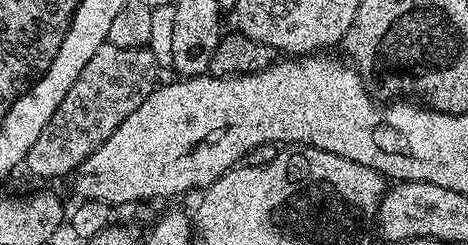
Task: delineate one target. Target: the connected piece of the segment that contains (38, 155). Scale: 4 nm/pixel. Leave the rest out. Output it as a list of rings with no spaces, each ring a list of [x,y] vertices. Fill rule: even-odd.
[[[103,43],[89,65],[81,69],[73,89],[65,93],[65,101],[57,105],[49,125],[41,129],[41,137],[33,141],[25,160],[28,167],[39,179],[59,179],[62,175],[70,176],[79,170],[79,166],[92,155],[141,105],[155,92],[157,86],[157,64],[153,53],[147,47],[137,49],[117,49],[117,45]]]

